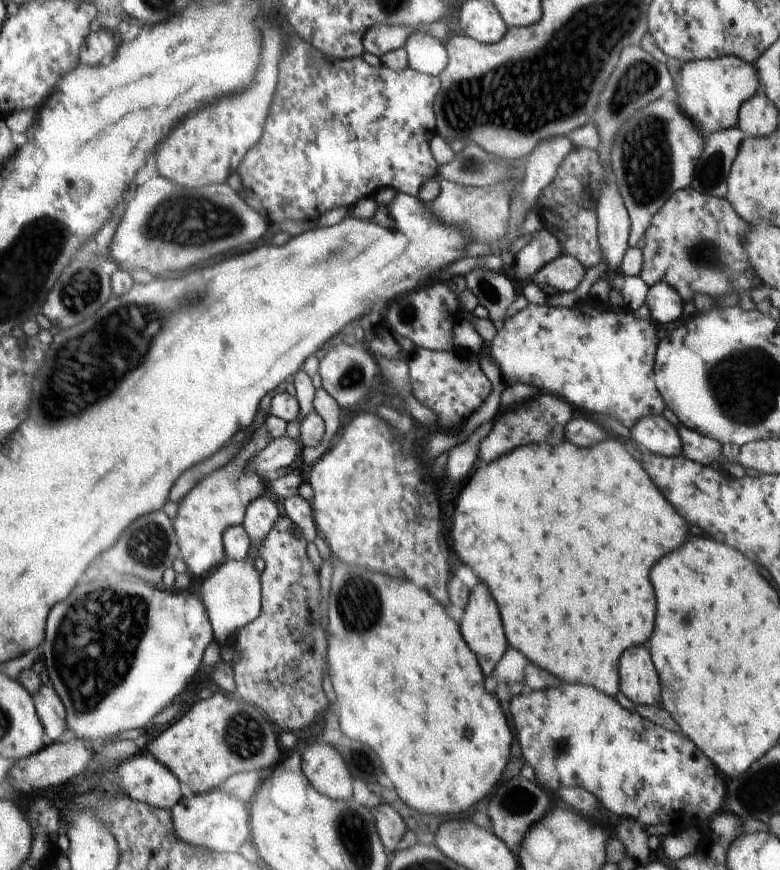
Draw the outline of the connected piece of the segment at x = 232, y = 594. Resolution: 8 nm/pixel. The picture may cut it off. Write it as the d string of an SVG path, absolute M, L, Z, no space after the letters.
M253 558L235 561L225 559L214 573L204 578L204 584L200 588L200 600L204 602L204 608L208 612L210 624L216 642L226 645L228 638L256 620L261 613L262 587L260 584L260 572L254 566Z

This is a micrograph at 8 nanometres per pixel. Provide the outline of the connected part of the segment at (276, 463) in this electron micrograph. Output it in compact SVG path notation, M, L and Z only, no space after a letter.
M286 434L272 439L262 450L262 454L256 454L248 466L256 472L256 476L271 478L276 468L288 468L290 464L296 463L299 460L299 451L303 448L304 442L300 436L295 441Z

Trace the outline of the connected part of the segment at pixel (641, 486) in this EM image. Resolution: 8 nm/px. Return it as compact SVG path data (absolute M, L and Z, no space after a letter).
M606 438L606 442L600 442L598 446L592 446L592 448L578 448L572 442L562 442L554 446L554 450L550 444L546 446L530 444L530 446L520 446L518 450L512 450L510 454L498 458L496 462L472 474L470 482L464 486L458 498L454 524L452 524L454 548L458 556L462 558L462 562L466 562L472 570L476 570L476 576L482 582L486 582L486 586L490 586L490 592L498 602L500 616L504 622L504 632L506 632L510 646L520 650L528 660L536 662L540 668L552 672L554 676L560 676L560 680L598 686L598 690L602 690L604 694L612 698L616 696L618 690L621 690L620 674L618 674L620 654L628 646L644 644L654 632L656 594L650 582L650 570L668 552L680 548L680 544L686 540L686 532L688 532L686 520L660 494L660 490L644 472L640 462L636 462L634 456L630 456L629 450L626 450L624 445L610 438Z

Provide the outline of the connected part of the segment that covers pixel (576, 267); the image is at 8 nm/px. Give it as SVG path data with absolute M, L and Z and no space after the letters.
M560 254L530 278L533 283L547 284L559 292L569 292L576 290L584 274L584 266L576 258Z

